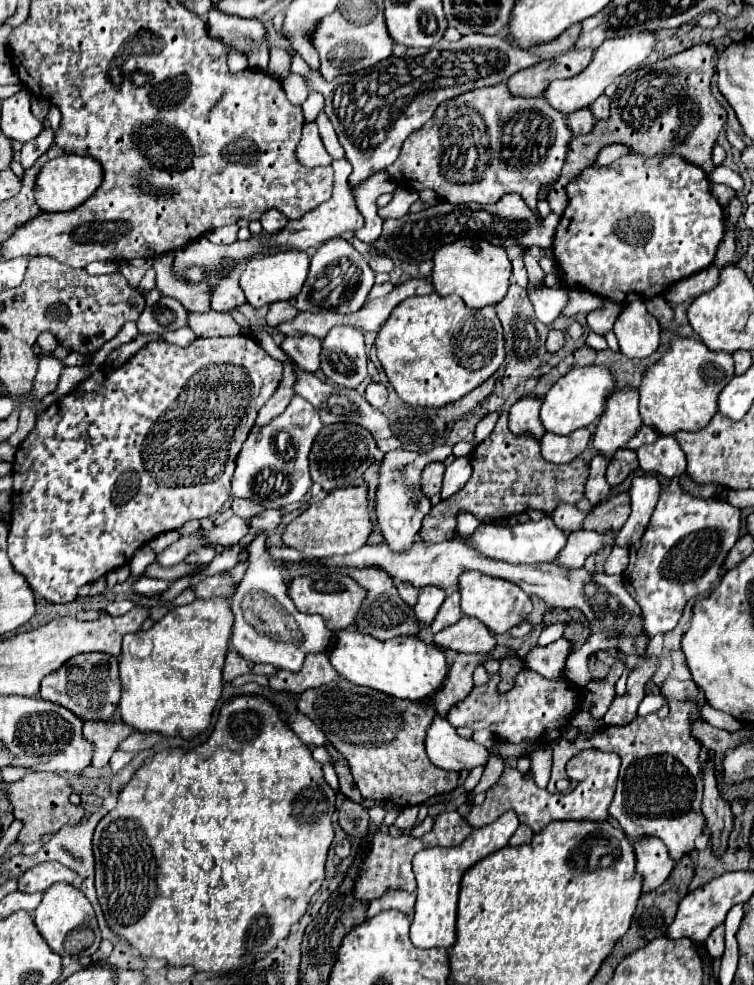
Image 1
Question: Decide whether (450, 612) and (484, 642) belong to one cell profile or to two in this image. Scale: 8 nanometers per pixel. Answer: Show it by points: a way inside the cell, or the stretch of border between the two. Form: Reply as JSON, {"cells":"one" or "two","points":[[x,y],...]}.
{"cells":"two","points":[[435,634],[438,634],[439,632],[441,632],[441,630],[444,630],[446,627],[453,626],[453,624],[456,624],[464,615]]}

